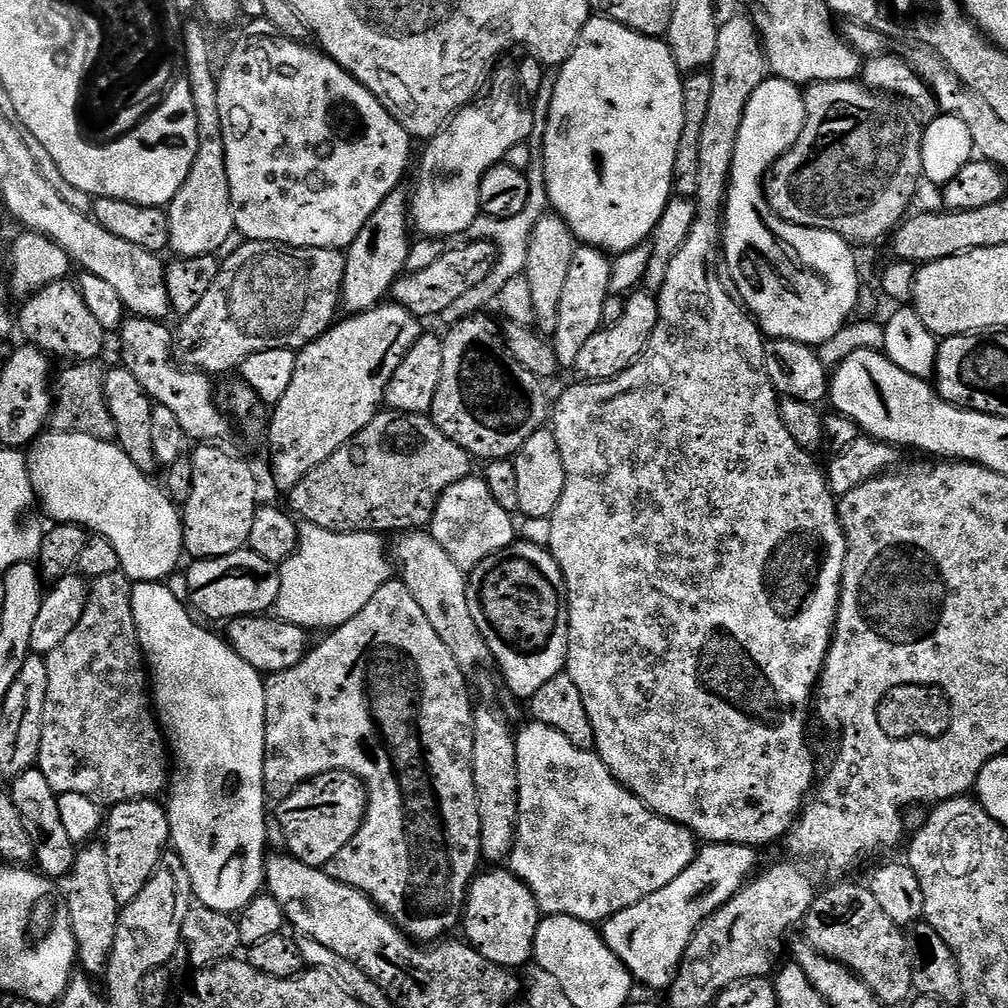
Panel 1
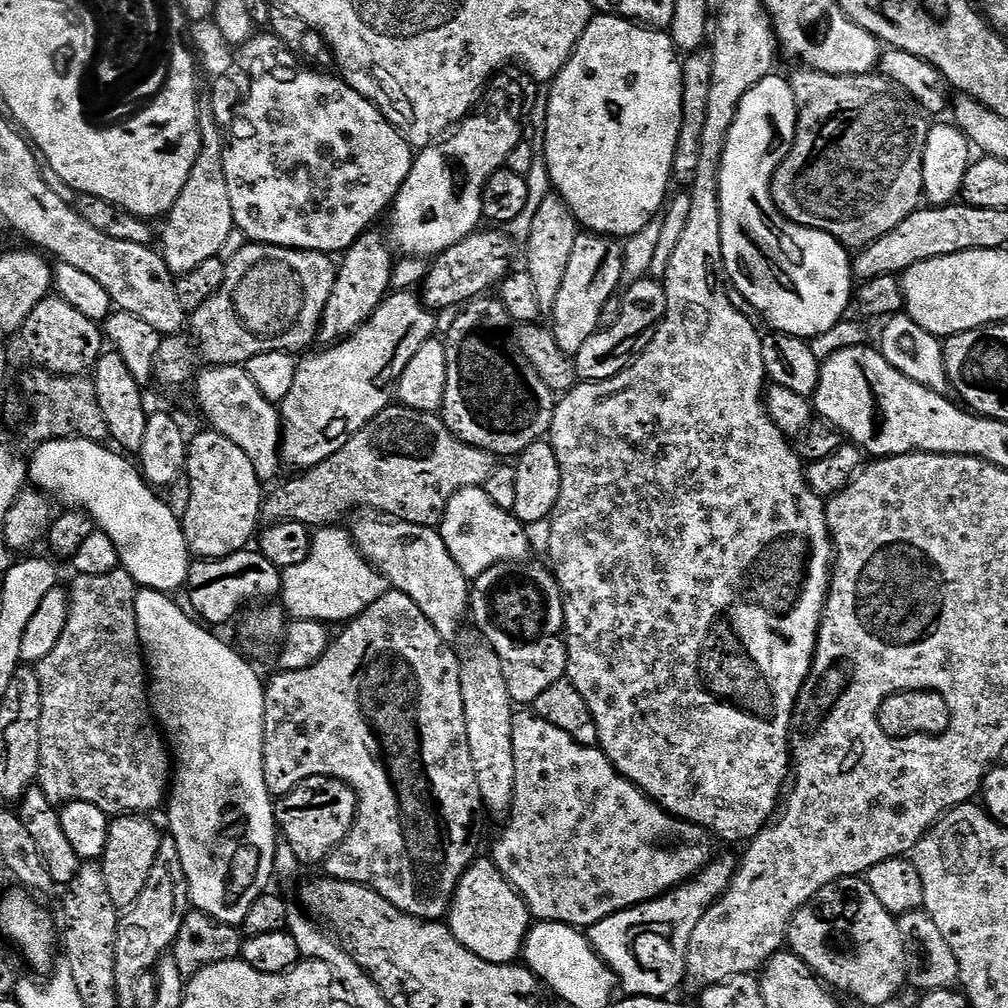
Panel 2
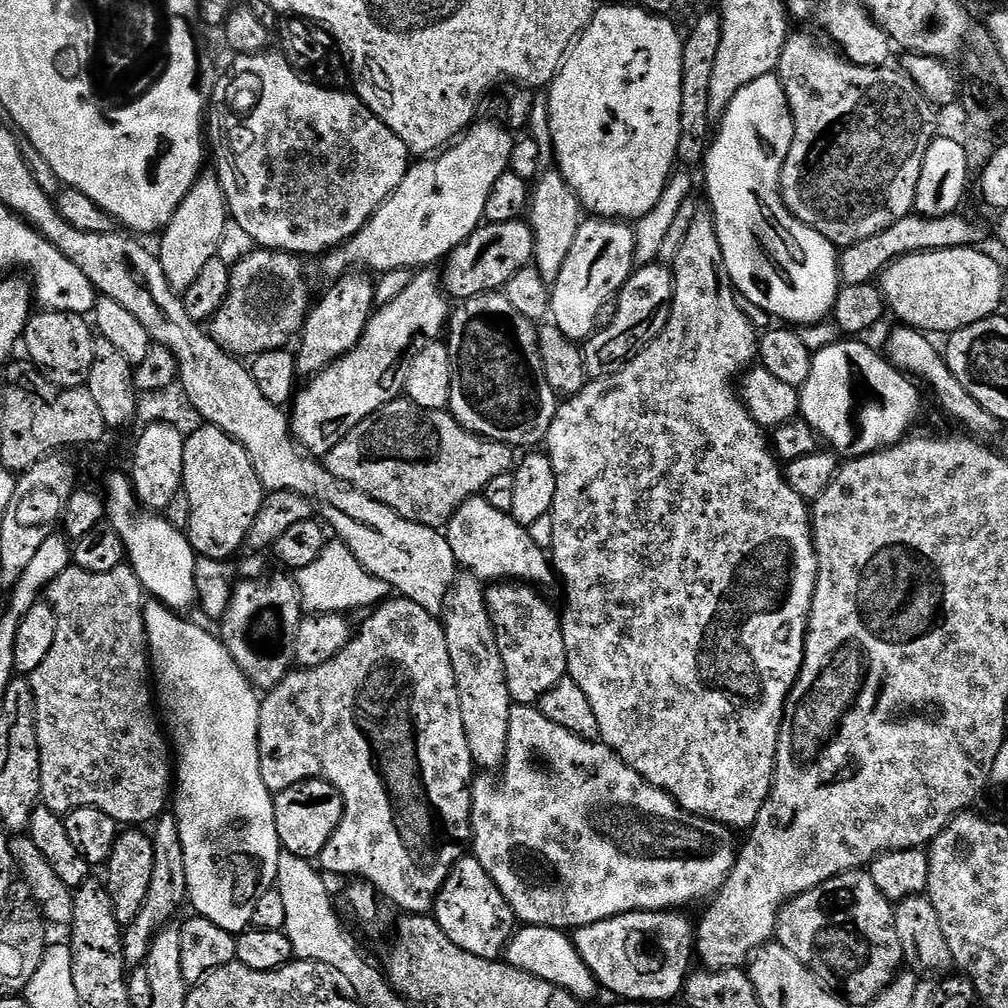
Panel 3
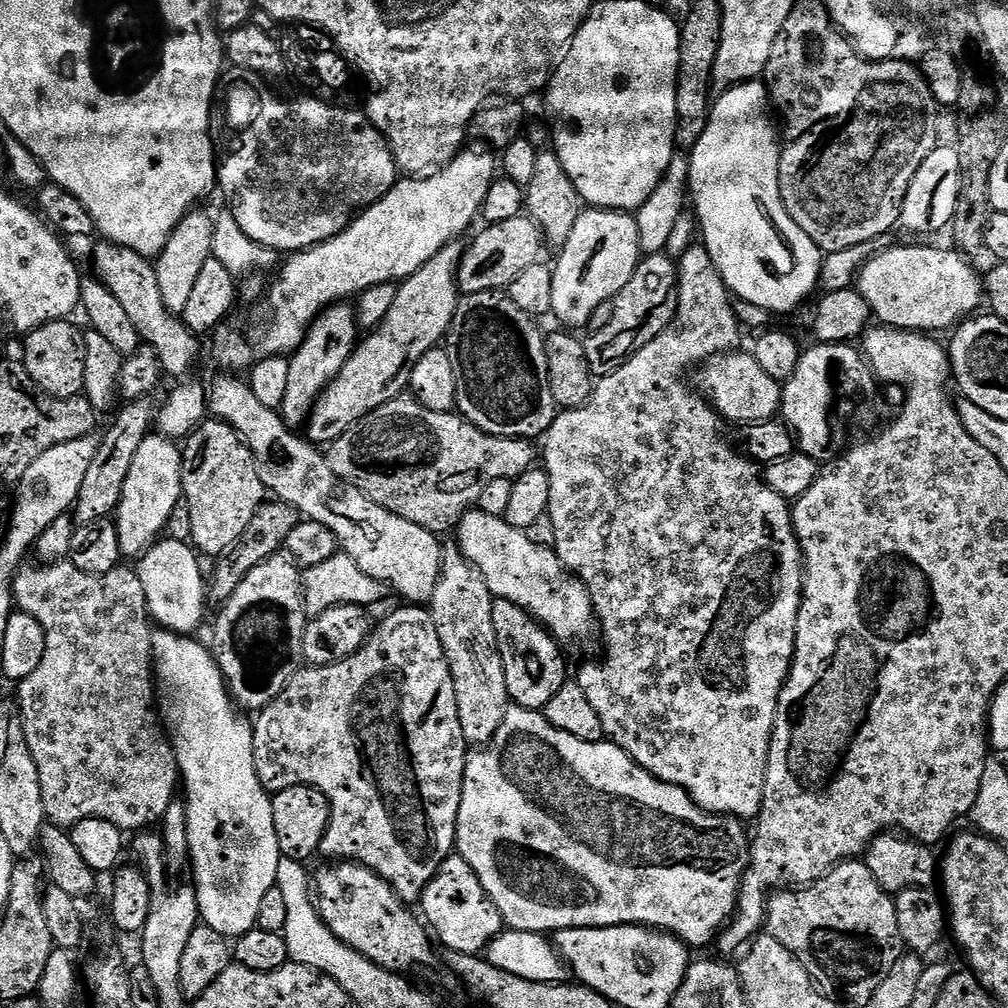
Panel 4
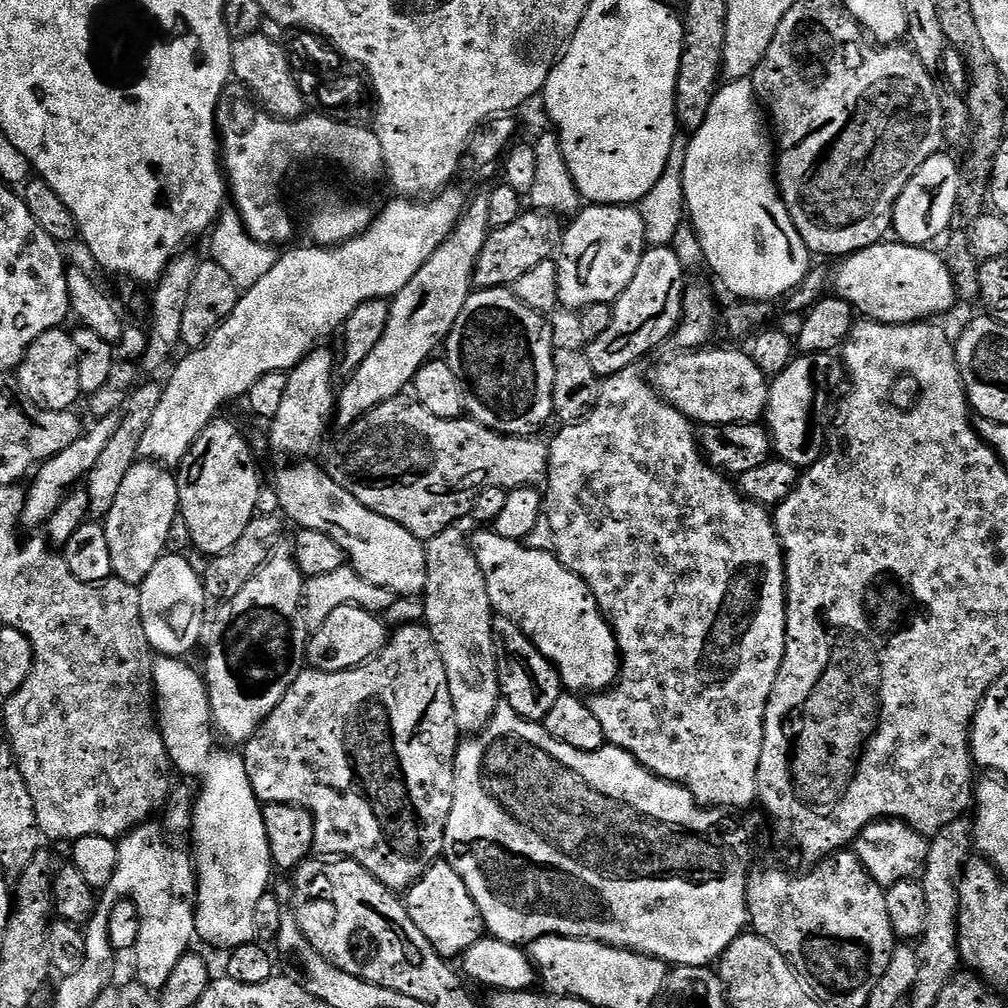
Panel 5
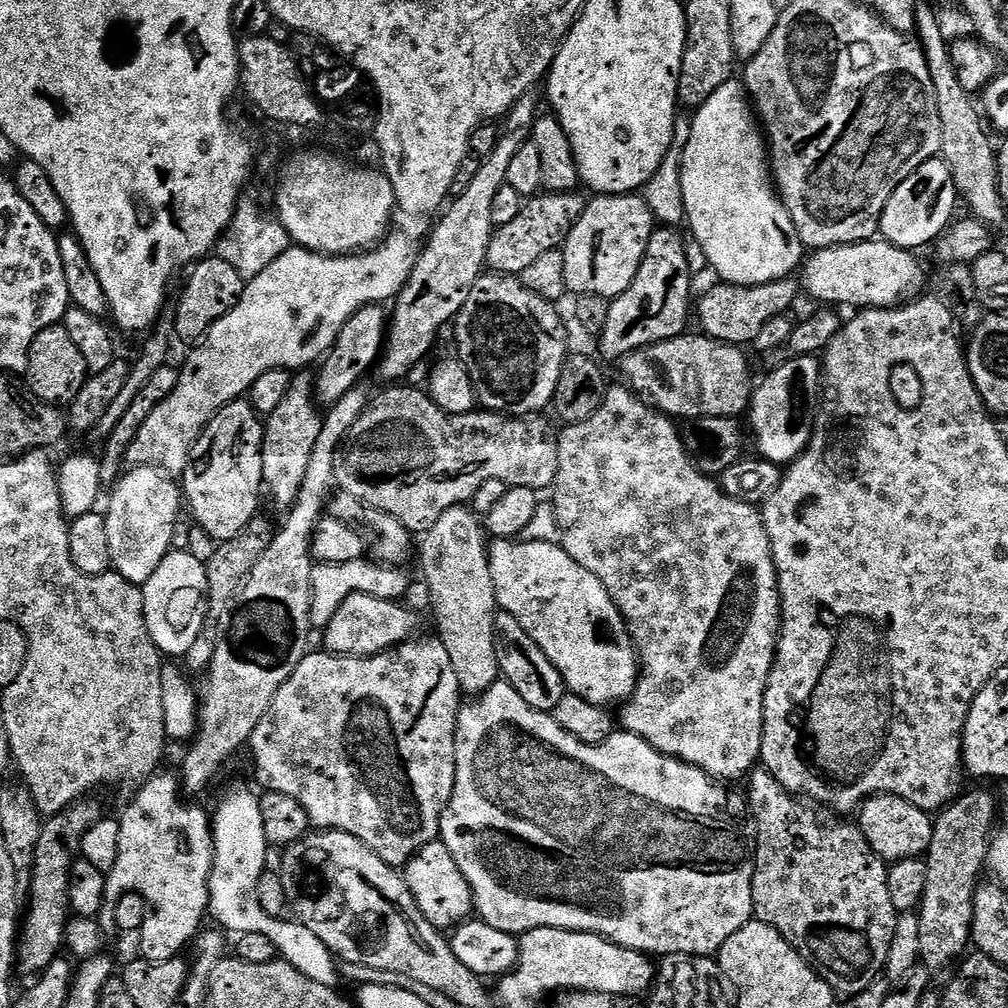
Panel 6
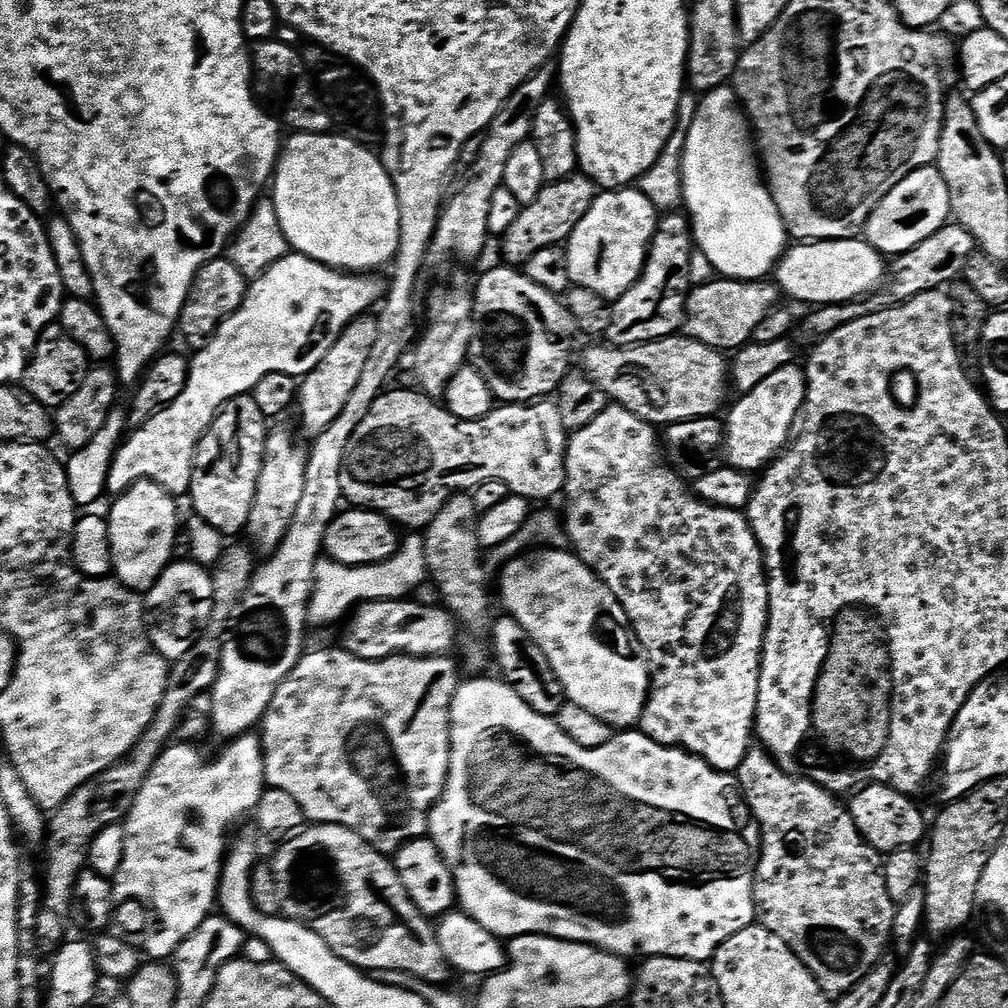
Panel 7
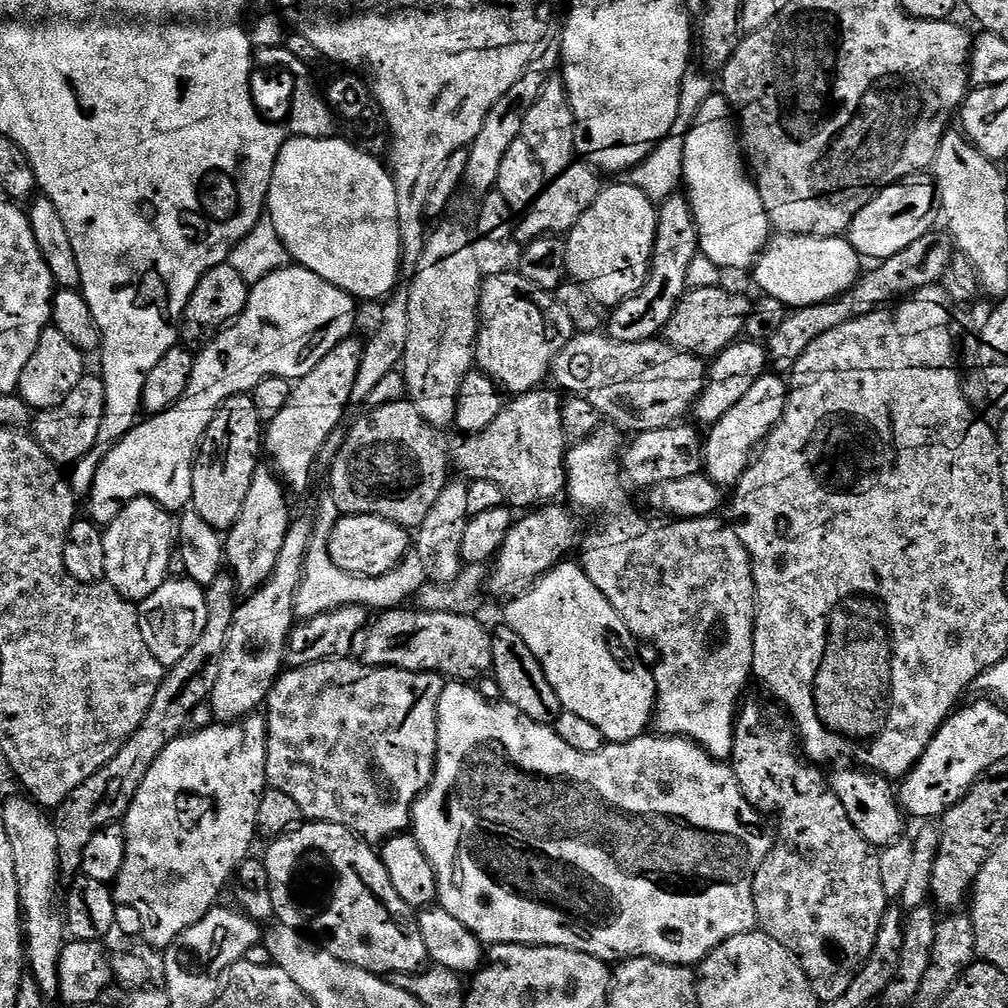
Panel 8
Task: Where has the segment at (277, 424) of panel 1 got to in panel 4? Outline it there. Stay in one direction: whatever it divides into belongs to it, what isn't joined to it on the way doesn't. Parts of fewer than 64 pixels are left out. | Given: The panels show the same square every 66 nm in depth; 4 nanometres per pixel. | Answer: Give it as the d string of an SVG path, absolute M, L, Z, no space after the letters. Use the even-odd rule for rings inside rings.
M448 244L426 266L409 276L397 287L390 314L368 336L359 341L355 352L342 366L338 378L316 399L316 405L306 425L307 439L317 446L330 446L354 422L378 410L386 402L397 399L408 388L408 379L422 354L437 347L447 337L448 328L456 313L458 289L456 268L464 256L465 245Z

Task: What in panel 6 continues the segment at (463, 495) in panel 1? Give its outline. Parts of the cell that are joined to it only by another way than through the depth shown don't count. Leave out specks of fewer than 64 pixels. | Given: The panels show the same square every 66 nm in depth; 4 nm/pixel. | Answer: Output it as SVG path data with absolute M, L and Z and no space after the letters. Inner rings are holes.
M493 539L488 545L490 578L494 578L494 594L499 609L518 621L550 658L571 695L581 696L586 702L601 706L619 705L627 701L636 689L638 653L628 633L627 621L610 598L606 586L602 586L602 582L598 582L586 566L578 566L578 562L574 562L574 558L570 558L559 543L528 539Z

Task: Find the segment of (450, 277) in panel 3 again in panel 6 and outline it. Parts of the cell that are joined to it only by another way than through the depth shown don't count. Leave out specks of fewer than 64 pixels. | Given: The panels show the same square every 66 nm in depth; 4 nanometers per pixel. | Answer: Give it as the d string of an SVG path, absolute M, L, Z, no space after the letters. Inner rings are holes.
M579 191L550 192L531 197L518 218L513 218L511 222L506 222L506 226L493 231L488 247L487 267L496 274L519 277L520 272L526 270L526 266L531 266L541 254L560 248L584 213L586 200L580 195Z

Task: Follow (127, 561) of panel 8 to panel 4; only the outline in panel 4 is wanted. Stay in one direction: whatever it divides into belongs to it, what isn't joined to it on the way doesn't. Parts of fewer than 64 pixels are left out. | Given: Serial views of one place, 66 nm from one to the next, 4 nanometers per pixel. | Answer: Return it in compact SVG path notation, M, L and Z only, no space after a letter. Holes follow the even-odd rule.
M150 434L142 442L142 446L138 446L138 454L130 466L130 474L126 474L126 486L122 486L120 505L114 513L121 557L139 558L161 539L174 506L178 506L184 494L183 461L181 445L175 439Z

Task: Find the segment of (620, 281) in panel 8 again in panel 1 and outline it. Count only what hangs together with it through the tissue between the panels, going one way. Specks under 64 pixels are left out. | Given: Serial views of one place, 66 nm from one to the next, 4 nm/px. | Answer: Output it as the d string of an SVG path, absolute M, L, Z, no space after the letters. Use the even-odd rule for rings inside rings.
M587 246L577 247L574 262L570 262L570 270L566 277L566 287L562 290L562 302L558 312L558 330L550 337L552 349L561 369L575 369L578 354L595 332L600 331L604 324L602 306L606 306L606 298L612 292L612 260L609 253L598 248Z

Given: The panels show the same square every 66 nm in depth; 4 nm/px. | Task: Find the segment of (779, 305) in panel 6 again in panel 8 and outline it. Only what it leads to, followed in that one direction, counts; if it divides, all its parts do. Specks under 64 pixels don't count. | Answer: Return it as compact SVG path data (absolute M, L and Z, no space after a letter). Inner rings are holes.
M727 286L691 289L678 302L670 322L666 322L663 339L683 352L693 352L701 358L715 358L722 349L745 335L744 327L752 306L751 299L747 300L740 292L731 292Z

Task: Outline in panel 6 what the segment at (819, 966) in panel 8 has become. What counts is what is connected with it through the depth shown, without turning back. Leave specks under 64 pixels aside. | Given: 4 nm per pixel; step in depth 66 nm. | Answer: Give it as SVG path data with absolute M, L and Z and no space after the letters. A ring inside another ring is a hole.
M762 766L757 767L747 777L747 784L748 800L746 799L746 808L750 813L751 823L754 825L754 852L758 857L754 866L754 878L752 879L752 911L755 919L761 920L766 926L774 926L774 930L778 930L778 934L782 934L782 938L786 938L786 942L790 942L790 946L794 946L794 950L832 987L833 992L844 998L856 996L861 990L869 988L871 984L877 983L881 979L882 973L887 966L887 954L890 953L890 944L894 939L898 913L894 902L890 902L889 865L881 860L878 854L874 854L874 850L864 841L864 836L855 823L823 824L816 817L814 809L807 808L804 805L807 803L803 799L785 791L779 782Z

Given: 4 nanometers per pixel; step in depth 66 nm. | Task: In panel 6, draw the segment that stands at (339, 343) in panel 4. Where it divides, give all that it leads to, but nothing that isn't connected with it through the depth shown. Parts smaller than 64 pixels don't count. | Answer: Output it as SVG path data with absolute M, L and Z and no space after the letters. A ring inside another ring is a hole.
M300 370L293 375L286 398L264 420L264 449L262 450L262 470L266 492L281 510L291 508L298 498L302 478L306 478L306 466L310 466L310 454L314 454L314 442L322 431L321 405L314 395L314 376L311 371Z

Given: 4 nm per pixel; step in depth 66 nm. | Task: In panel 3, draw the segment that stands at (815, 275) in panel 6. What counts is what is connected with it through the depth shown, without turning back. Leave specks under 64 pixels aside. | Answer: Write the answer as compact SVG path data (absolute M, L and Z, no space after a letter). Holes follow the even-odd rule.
M979 247L971 248L951 248L950 250L934 250L933 252L915 252L909 256L904 256L900 260L896 260L893 264L889 264L887 268L878 276L878 287L883 295L884 302L889 313L892 312L897 316L901 325L909 328L917 328L922 333L933 334L932 332L944 332L943 334L951 334L962 330L966 326L970 326L979 320L985 320L991 316L997 315L1001 311L1000 303L1004 300L1004 272L1000 269L1000 264L992 256L980 252Z

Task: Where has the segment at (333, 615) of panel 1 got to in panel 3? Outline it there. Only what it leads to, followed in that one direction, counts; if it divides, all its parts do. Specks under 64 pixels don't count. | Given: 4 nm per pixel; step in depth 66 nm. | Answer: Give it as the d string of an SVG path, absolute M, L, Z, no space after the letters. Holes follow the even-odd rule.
M339 542L325 543L322 554L310 562L310 566L297 568L294 572L296 591L300 593L300 606L305 613L353 614L359 608L372 610L381 602L389 599L390 589L386 582L374 578L365 570L358 558Z

